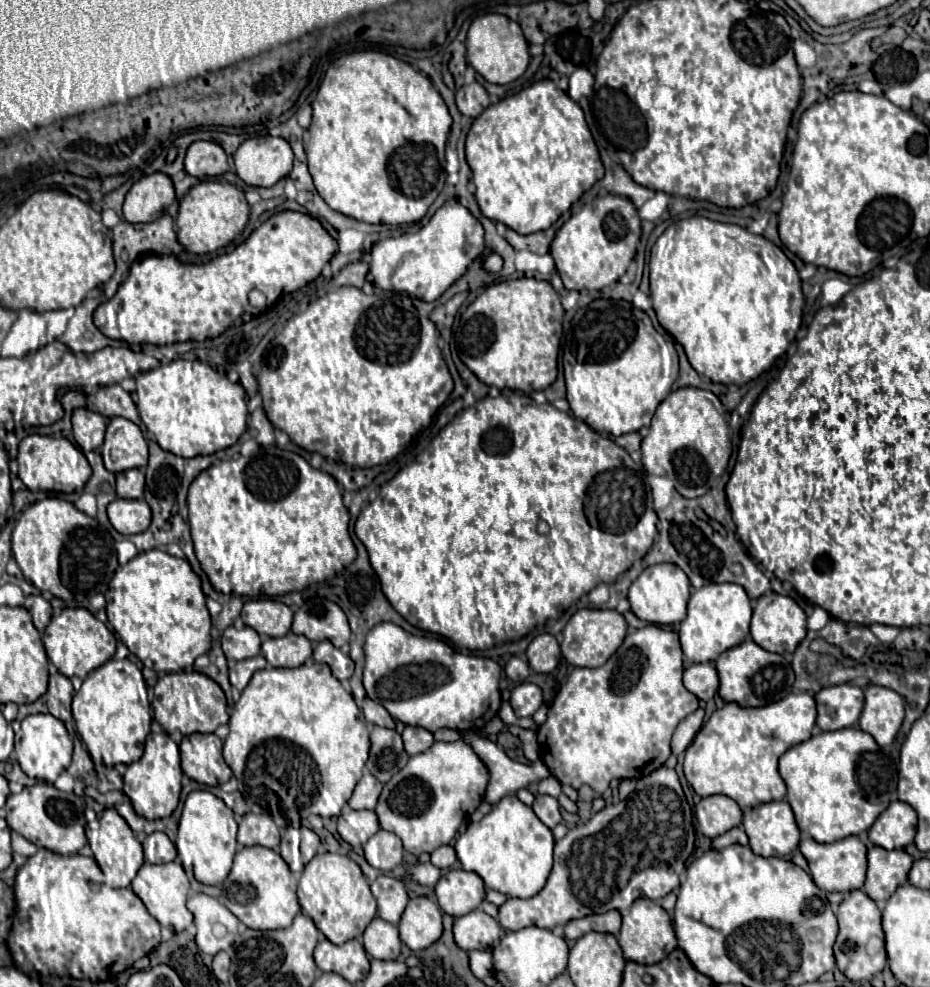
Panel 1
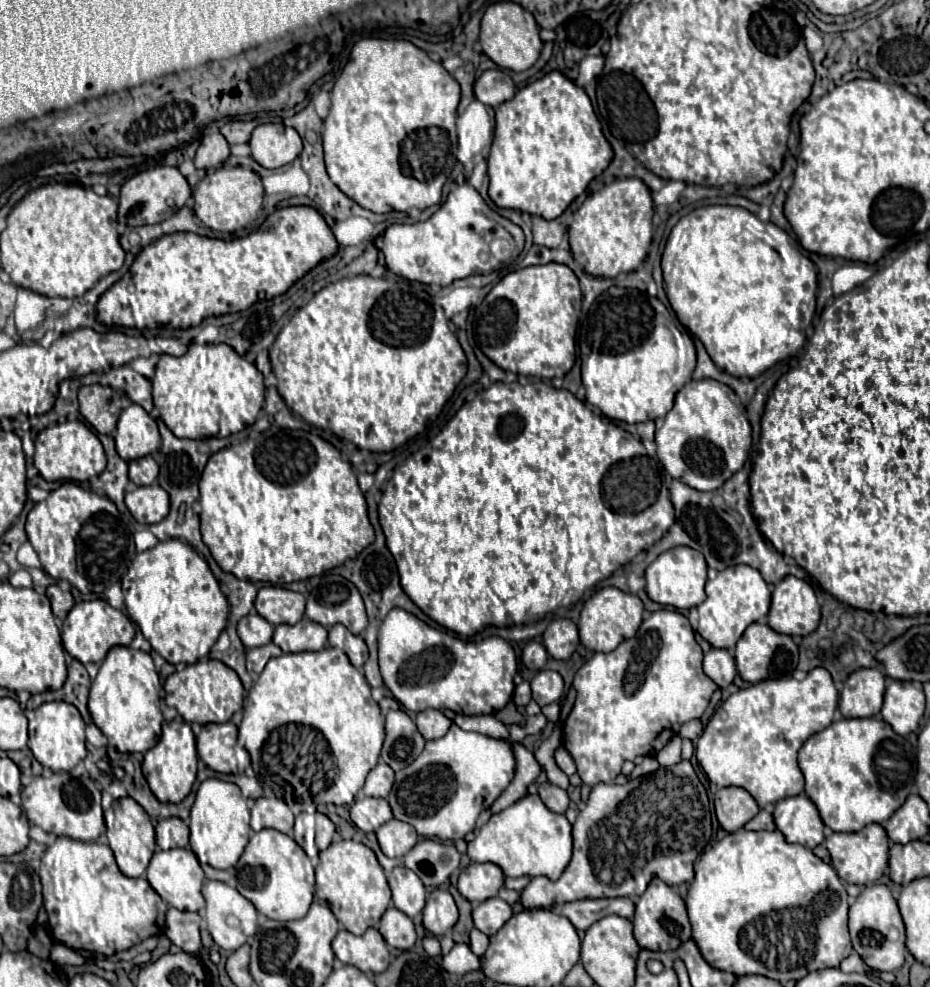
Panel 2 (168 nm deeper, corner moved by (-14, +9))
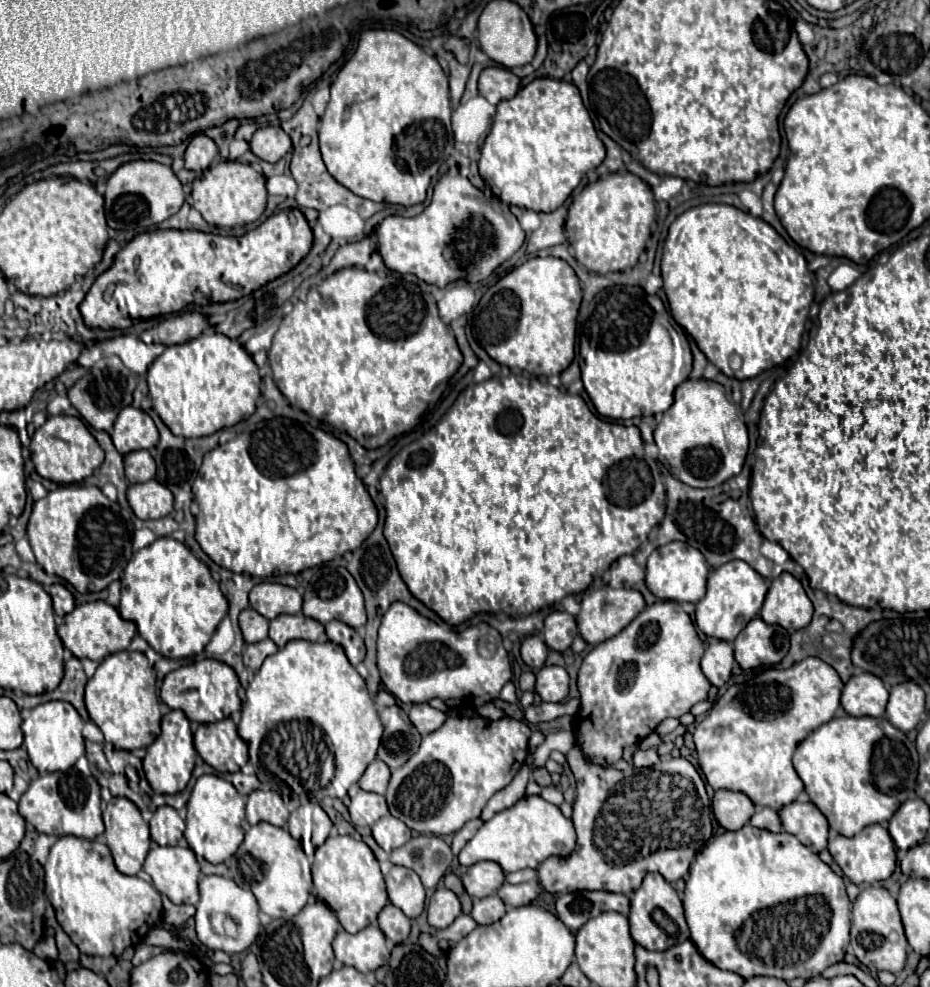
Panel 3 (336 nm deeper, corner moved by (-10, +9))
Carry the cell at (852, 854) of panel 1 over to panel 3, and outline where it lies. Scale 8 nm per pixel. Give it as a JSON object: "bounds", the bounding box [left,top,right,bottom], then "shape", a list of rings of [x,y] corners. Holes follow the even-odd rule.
{"bounds":[828,824,896,886],"shape":[[[880,824],[866,826],[860,834],[852,836],[852,838],[846,838],[846,836],[840,836],[840,834],[830,836],[828,850],[834,856],[834,860],[838,862],[838,866],[842,868],[842,872],[858,886],[888,880],[896,870],[896,846],[894,846],[894,840],[890,838],[888,830],[884,826],[880,826]]]}

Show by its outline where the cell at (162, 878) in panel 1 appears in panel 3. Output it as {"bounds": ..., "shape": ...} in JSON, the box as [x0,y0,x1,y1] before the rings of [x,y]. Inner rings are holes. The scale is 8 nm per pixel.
{"bounds":[144,844,200,904],"shape":[[[152,844],[144,870],[150,874],[152,884],[156,890],[164,896],[168,896],[174,904],[198,904],[198,876],[200,876],[200,864],[196,862],[196,856],[190,848],[182,846],[158,846]]]}

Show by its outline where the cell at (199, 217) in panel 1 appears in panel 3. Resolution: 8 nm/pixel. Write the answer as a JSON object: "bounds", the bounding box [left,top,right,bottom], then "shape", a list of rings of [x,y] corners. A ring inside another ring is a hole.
{"bounds":[192,162,266,228],"shape":[[[218,162],[210,166],[202,178],[192,184],[192,208],[196,208],[204,220],[218,228],[232,228],[256,222],[266,210],[266,178],[252,166],[240,162]]]}

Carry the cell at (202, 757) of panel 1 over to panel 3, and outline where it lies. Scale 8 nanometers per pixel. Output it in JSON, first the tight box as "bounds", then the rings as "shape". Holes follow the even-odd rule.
{"bounds":[194,718,249,773],"shape":[[[230,718],[214,722],[214,724],[200,724],[198,730],[194,732],[194,746],[198,754],[202,756],[202,760],[210,764],[212,768],[216,768],[218,773],[236,772],[249,759],[248,746],[238,735],[237,726]]]}

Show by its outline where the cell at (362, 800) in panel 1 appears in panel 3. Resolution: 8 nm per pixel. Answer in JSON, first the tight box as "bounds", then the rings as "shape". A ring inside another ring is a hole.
{"bounds":[360,760,390,794],"shape":[[[374,760],[364,776],[360,778],[360,788],[362,790],[368,790],[368,792],[376,792],[376,794],[384,794],[386,792],[386,786],[388,786],[388,780],[390,780],[390,768],[382,762],[382,760]]]}

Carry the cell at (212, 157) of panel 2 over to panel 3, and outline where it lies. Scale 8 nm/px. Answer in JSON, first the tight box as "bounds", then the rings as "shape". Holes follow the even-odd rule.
{"bounds":[184,134,218,170],"shape":[[[196,134],[184,152],[186,168],[188,170],[206,170],[216,154],[218,154],[218,146],[214,144],[214,140],[204,134]]]}

